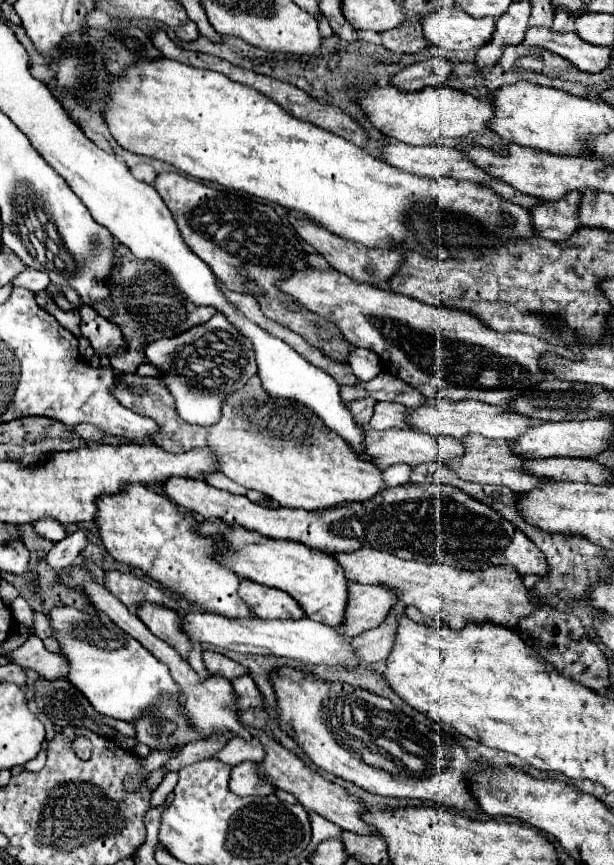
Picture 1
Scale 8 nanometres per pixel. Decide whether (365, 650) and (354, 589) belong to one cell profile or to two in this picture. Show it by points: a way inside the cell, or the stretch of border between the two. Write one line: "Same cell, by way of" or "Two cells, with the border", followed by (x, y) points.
Two cells, with the border (351, 640), (364, 633), (364, 631), (368, 631), (368, 629), (379, 627), (384, 623), (388, 613), (391, 611)

